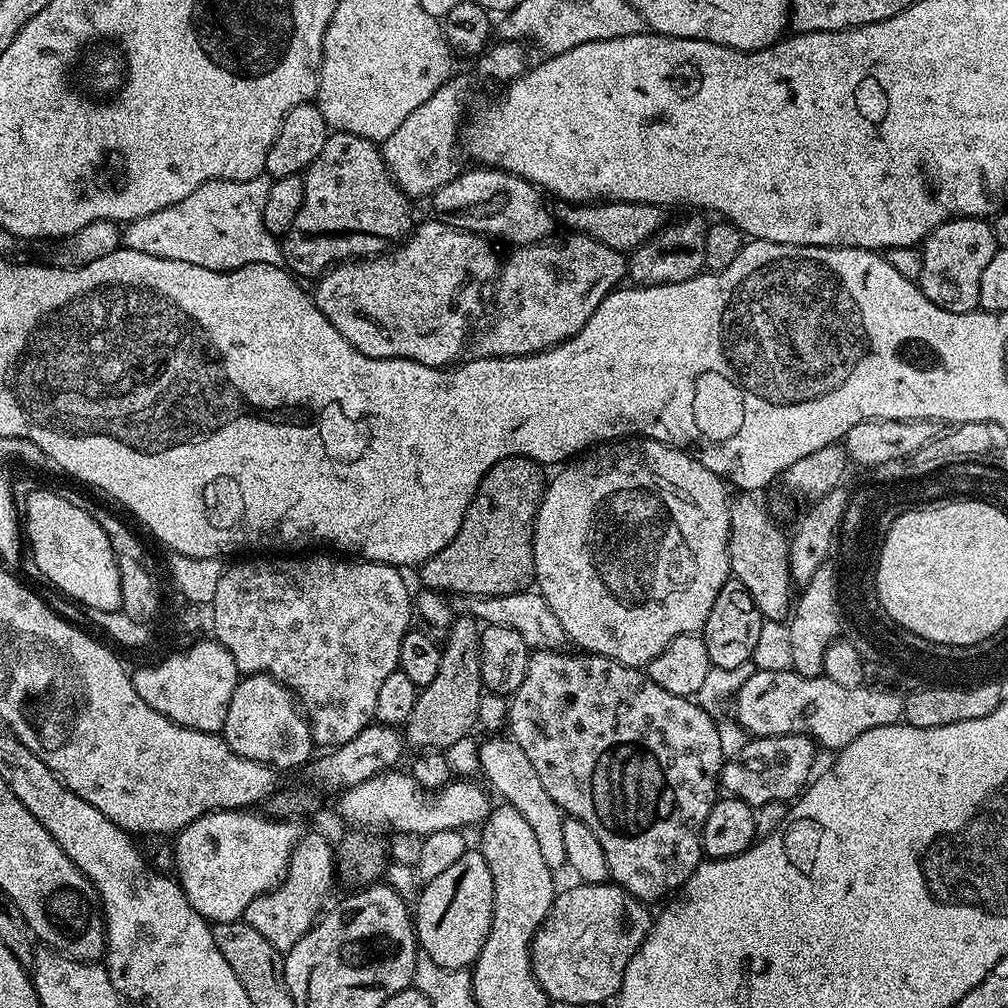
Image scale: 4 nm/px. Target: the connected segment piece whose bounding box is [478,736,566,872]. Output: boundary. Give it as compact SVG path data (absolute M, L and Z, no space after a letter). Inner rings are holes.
M492 736L486 742L482 742L478 748L480 770L482 774L490 780L495 790L502 796L512 808L518 810L529 823L534 833L534 838L538 841L542 858L554 872L566 866L565 850L563 847L562 826L565 822L565 815L554 802L550 794L546 793L546 788L542 785L541 779L535 773L534 766L530 763L530 758L523 753L522 748L510 738L498 738L502 736Z

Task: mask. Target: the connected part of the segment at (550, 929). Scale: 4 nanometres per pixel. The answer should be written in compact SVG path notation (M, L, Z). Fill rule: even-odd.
M615 882L606 884L573 883L573 888L557 891L552 908L546 914L542 926L532 937L532 972L544 988L549 1001L557 1005L570 1002L580 1004L604 1004L619 993L624 981L624 971L634 958L638 946L652 927L653 913L648 913L645 901L634 898Z

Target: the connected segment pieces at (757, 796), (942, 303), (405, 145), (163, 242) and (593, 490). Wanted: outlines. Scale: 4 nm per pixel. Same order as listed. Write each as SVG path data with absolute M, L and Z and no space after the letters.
M798 734L749 739L738 754L725 759L724 767L720 769L719 787L727 795L736 796L753 806L779 800L795 801L809 783L817 751L817 745L809 736Z
M962 216L940 224L922 241L922 274L920 289L934 306L951 312L975 312L978 298L978 282L982 282L982 270L994 258L998 247L996 232L989 221L975 216Z
M449 79L448 83L438 86L438 90L434 90L434 94L430 94L430 98L426 98L426 102L422 102L422 106L418 106L418 110L405 118L402 126L398 126L398 130L394 130L394 134L379 145L388 173L410 198L431 197L432 193L458 175L456 155L462 152L462 121L466 111L464 84L456 79Z
M264 174L257 176L254 180L208 180L202 186L198 186L198 190L194 190L194 194L190 194L190 198L182 198L182 202L174 202L174 206L166 206L166 210L158 210L146 218L127 221L122 228L123 247L130 250L138 250L142 254L154 254L158 258L170 258L178 262L190 262L194 266L202 266L206 270L214 270L215 272L233 272L235 268L245 268L248 264L283 265L284 249L281 241L269 234L262 218L262 210L266 210L266 194L270 190L271 185L272 180Z
M621 438L611 442L601 442L591 450L583 453L579 458L565 463L557 472L560 473L553 480L551 477L547 481L544 489L544 497L540 503L539 510L536 512L536 524L532 528L532 549L534 550L534 570L536 571L535 587L538 589L540 595L546 598L550 610L554 610L554 615L558 617L558 622L562 622L562 630L577 649L593 652L596 656L605 656L614 662L622 662L631 668L643 669L651 660L658 658L658 654L662 654L662 650L666 650L666 646L670 646L670 642L674 642L674 638L678 638L682 634L696 634L703 629L706 618L710 618L710 606L714 606L714 598L718 598L718 590L722 590L724 583L730 579L732 567L730 566L730 558L728 557L728 539L730 538L729 485L710 470L706 470L706 466L702 466L702 462L698 462L695 456L689 456L683 448L673 448L669 443L663 444L657 440L647 438Z

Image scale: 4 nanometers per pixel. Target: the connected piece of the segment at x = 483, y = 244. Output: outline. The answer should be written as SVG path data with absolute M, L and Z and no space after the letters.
M429 218L425 224L417 223L403 243L387 252L383 252L381 256L361 258L359 260L345 260L344 263L328 269L323 276L315 281L316 292L314 291L314 299L318 310L328 319L330 326L334 326L334 330L338 330L338 334L342 334L342 338L346 338L346 342L350 342L350 346L357 348L363 356L386 358L387 360L390 358L413 360L431 368L442 368L451 365L455 361L452 359L463 350L464 343L468 340L468 316L474 315L480 308L480 300L476 296L482 295L484 287L487 284L489 287L498 275L498 269L502 260L499 255L496 257L496 252L492 247L494 247L493 241L487 236L479 236L477 232L467 232L461 228L443 224L438 219Z

